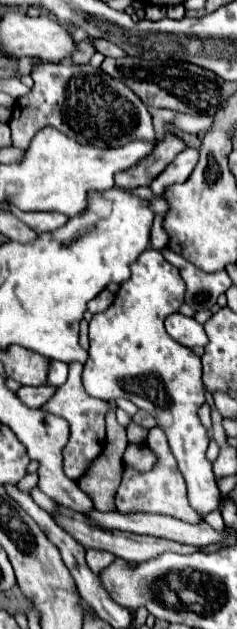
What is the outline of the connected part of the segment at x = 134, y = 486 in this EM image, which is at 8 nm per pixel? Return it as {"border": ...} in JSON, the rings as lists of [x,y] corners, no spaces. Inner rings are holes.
{"border":[[[152,427],[148,431],[148,449],[152,449],[156,453],[156,465],[150,471],[136,471],[128,465],[124,465],[122,471],[122,483],[116,491],[114,503],[116,509],[120,513],[132,513],[132,511],[144,511],[144,513],[158,513],[158,515],[170,515],[176,517],[180,521],[186,523],[198,523],[200,521],[200,513],[194,513],[194,509],[188,503],[186,497],[186,485],[184,485],[184,477],[178,471],[176,459],[172,457],[168,443],[166,443],[166,435],[160,427]]]}

